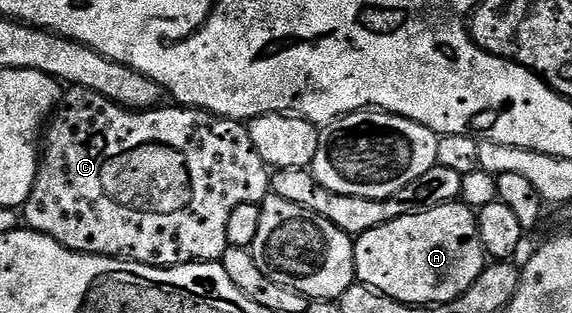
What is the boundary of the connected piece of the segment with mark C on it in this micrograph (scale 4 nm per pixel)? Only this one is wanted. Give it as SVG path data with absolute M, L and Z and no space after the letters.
M72 87L62 93L57 111L50 117L45 128L45 139L41 144L39 169L33 182L33 190L22 206L21 216L26 227L53 238L61 246L74 252L84 252L86 256L113 256L116 260L132 260L138 264L148 264L154 268L175 268L178 264L222 261L227 243L229 217L242 204L260 205L271 192L272 173L263 163L261 154L249 138L247 124L238 120L226 120L224 116L213 116L210 112L200 112L198 108L170 106L156 107L154 110L128 110L120 108L112 100L106 100L93 90Z

